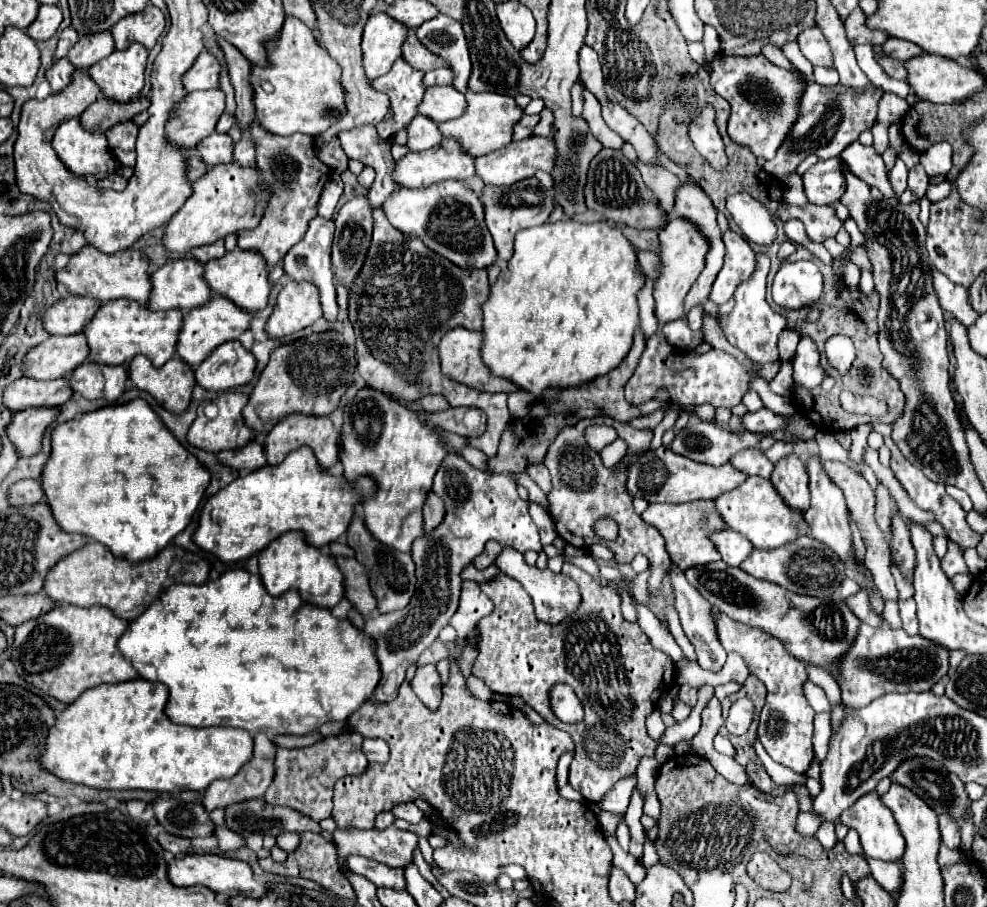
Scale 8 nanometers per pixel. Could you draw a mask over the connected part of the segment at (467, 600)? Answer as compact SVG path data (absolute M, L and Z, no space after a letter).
M464 581L461 588L459 605L454 617L450 619L450 625L456 629L456 643L464 643L474 631L479 622L478 619L489 615L494 610L492 601L478 589L478 583Z

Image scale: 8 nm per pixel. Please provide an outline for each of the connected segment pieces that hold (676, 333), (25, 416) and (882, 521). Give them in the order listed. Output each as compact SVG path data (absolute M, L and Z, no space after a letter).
M678 319L678 321L666 323L666 325L662 327L662 333L664 333L666 341L670 341L672 345L676 345L676 347L682 349L682 351L690 351L692 347L704 343L702 331L698 331L698 333L690 331L686 319Z
M60 407L22 409L8 425L8 437L20 455L34 455L42 449L44 431L58 419Z
M879 483L875 491L876 509L875 520L878 527L883 531L888 539L891 533L891 515L894 508L894 502L891 500L889 490L886 486Z

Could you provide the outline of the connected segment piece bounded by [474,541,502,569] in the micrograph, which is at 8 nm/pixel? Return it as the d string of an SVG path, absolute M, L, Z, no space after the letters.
M488 541L484 551L474 559L474 567L478 569L484 569L484 567L490 567L498 555L498 551L502 551L502 547L496 543L496 541Z

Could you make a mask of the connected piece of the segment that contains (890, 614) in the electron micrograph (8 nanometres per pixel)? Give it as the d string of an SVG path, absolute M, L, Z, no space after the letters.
M886 601L883 610L883 623L888 624L894 629L902 627L902 621L899 617L899 609L897 603Z

